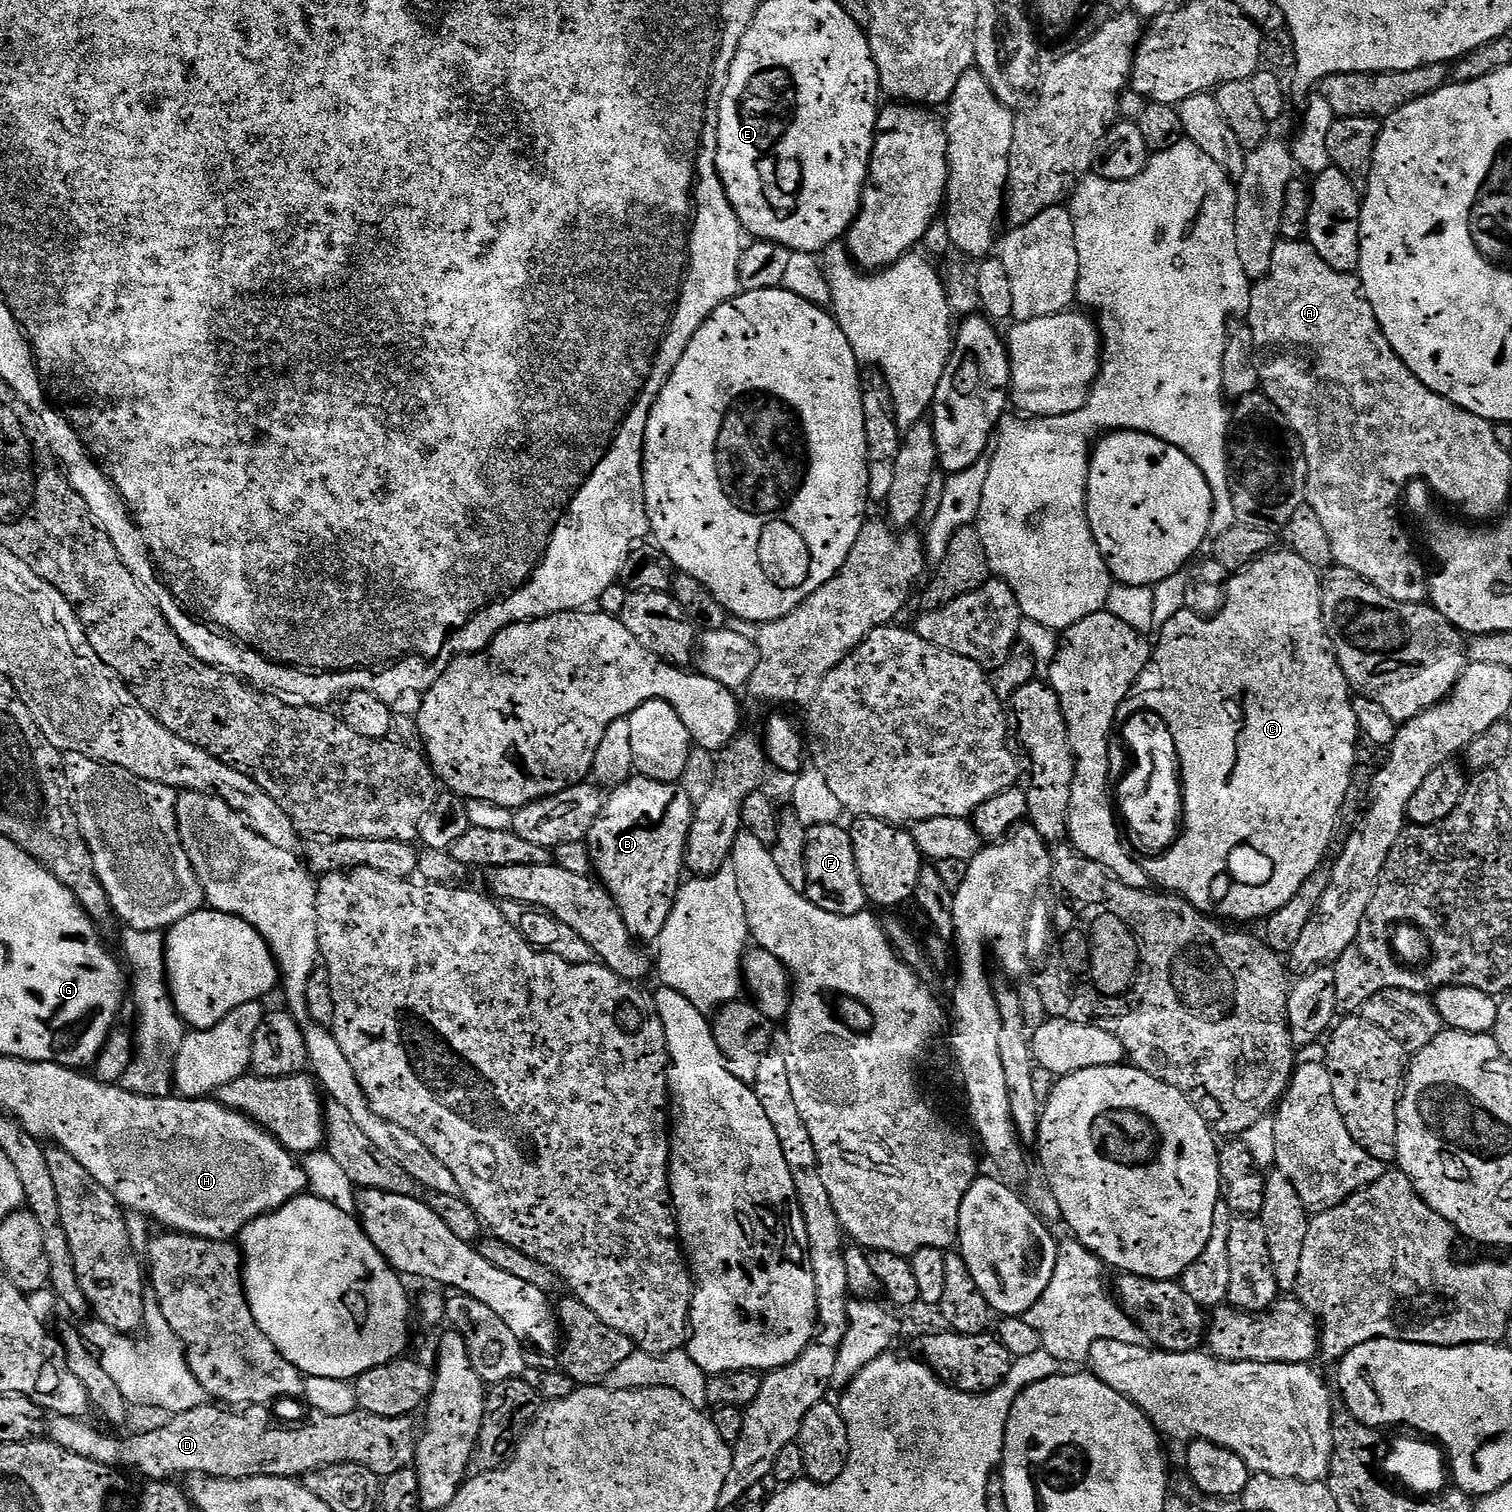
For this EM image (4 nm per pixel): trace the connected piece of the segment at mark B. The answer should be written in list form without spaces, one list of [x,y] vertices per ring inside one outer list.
[[[639,774],[633,775],[631,780],[607,793],[602,814],[588,831],[586,843],[588,853],[592,855],[595,875],[614,898],[622,914],[622,922],[626,922],[626,930],[630,930],[632,937],[640,942],[654,942],[660,937],[666,918],[670,918],[672,901],[682,883],[680,872],[685,869],[684,847],[692,825],[694,800],[688,797],[686,789],[680,787],[679,783],[667,784]]]

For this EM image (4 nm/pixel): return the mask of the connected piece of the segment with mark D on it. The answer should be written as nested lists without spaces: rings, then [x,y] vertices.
[[[205,1402],[199,1404],[194,1410],[186,1410],[185,1412],[177,1412],[165,1422],[161,1428],[152,1428],[149,1432],[140,1432],[137,1436],[107,1436],[104,1432],[99,1432],[92,1424],[87,1424],[87,1419],[77,1418],[75,1416],[57,1416],[49,1415],[46,1420],[46,1436],[53,1444],[62,1446],[66,1450],[70,1450],[74,1454],[82,1454],[82,1458],[90,1458],[90,1462],[98,1462],[104,1464],[110,1470],[116,1468],[137,1468],[142,1475],[148,1476],[149,1481],[164,1482],[169,1478],[176,1478],[179,1472],[183,1474],[205,1474],[208,1476],[218,1476],[227,1480],[241,1480],[242,1478],[254,1478],[255,1476],[286,1476],[289,1478],[300,1478],[305,1474],[312,1472],[315,1468],[325,1468],[327,1464],[361,1464],[366,1466],[366,1470],[370,1470],[374,1475],[381,1478],[394,1474],[394,1470],[409,1467],[413,1463],[417,1433],[412,1433],[412,1420],[407,1416],[399,1416],[398,1418],[382,1418],[378,1414],[370,1414],[369,1412],[355,1411],[350,1414],[312,1414],[309,1420],[304,1420],[301,1424],[279,1424],[274,1417],[268,1413],[269,1409],[263,1404],[246,1404],[243,1406],[221,1406],[216,1402]]]

